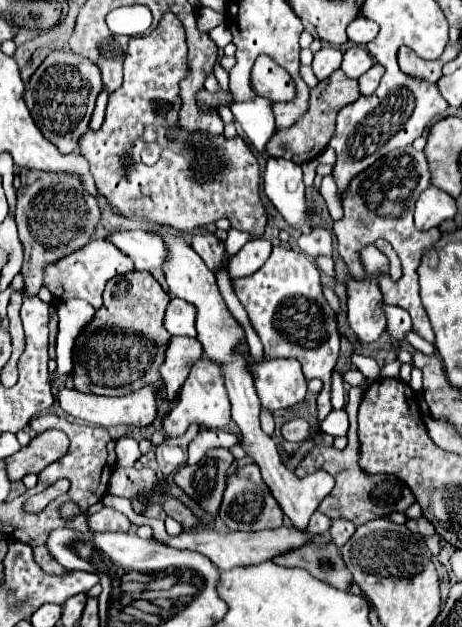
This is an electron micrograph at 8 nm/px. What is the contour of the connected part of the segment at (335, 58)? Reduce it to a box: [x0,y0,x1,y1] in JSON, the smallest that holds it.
[312,47,342,81]

